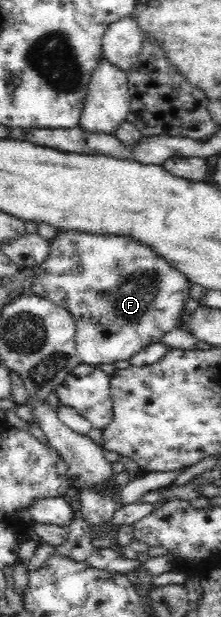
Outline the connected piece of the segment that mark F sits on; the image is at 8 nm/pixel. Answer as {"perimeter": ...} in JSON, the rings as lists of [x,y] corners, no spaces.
{"perimeter":[[[56,227],[57,234],[55,237],[47,240],[49,253],[47,258],[42,259],[41,263],[30,267],[30,286],[31,294],[41,299],[51,302],[66,309],[74,319],[76,325],[76,334],[74,337],[76,352],[81,364],[98,366],[101,363],[113,363],[119,359],[129,359],[135,355],[142,347],[148,346],[150,343],[161,342],[167,333],[171,333],[174,329],[180,328],[181,317],[183,317],[183,309],[192,295],[192,282],[189,278],[177,268],[171,266],[163,256],[157,254],[153,247],[147,243],[139,242],[129,235],[119,234],[95,234],[93,232],[85,232],[83,230],[75,231],[69,228]]]}

